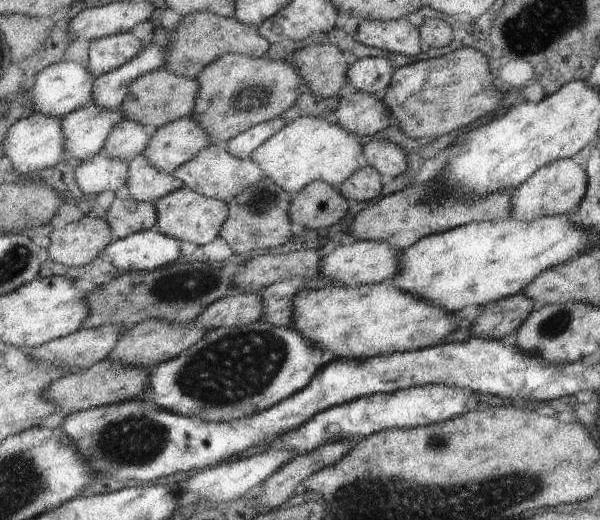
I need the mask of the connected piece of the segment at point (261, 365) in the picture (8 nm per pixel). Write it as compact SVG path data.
M261 320L246 326L212 329L191 349L179 354L174 360L153 367L148 377L148 389L144 391L142 399L148 399L160 409L175 415L199 418L204 422L229 423L270 410L283 400L303 391L314 379L319 368L334 359L332 354L319 349L297 329L274 326Z

